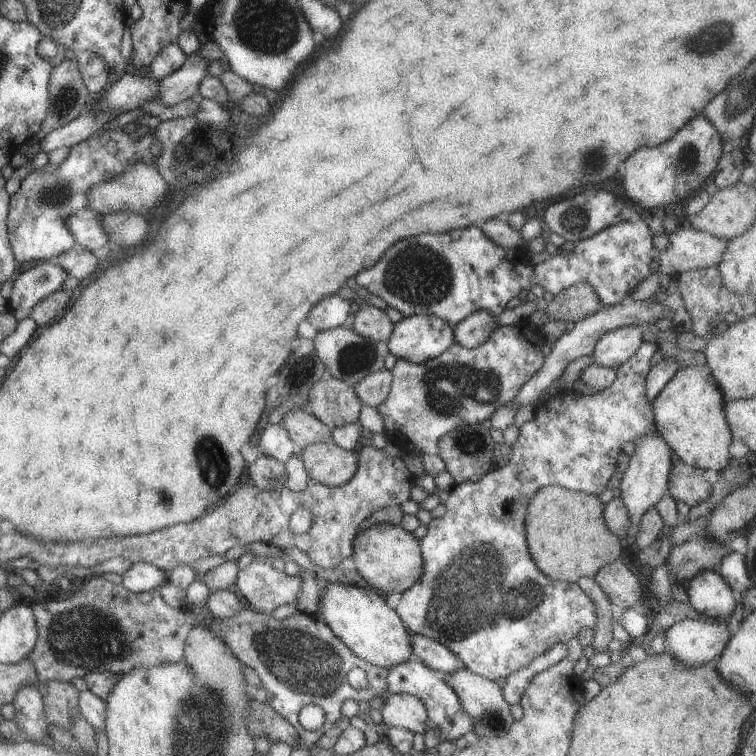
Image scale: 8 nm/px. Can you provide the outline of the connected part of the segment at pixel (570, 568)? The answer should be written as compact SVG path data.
M548 485L530 500L525 526L534 564L540 572L557 581L576 583L580 578L593 577L603 566L629 555L623 539L629 536L631 520L621 497L603 505L598 496Z

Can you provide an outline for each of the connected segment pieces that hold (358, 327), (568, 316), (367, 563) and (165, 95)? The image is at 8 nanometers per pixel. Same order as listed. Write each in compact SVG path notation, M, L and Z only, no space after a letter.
M366 302L355 307L352 330L373 341L387 342L392 334L394 324L380 308Z
M577 282L557 295L550 296L545 312L549 319L577 323L597 313L602 303L593 286L587 282Z
M382 523L371 525L362 531L358 531L354 537L353 553L351 554L355 560L355 569L358 574L376 590L380 590L383 597L391 593L406 592L418 579L423 571L423 556L419 540L414 537L411 530L404 530L400 525L396 526L392 523Z
M190 53L178 70L160 80L157 102L174 108L182 100L194 96L202 80L208 76L208 65L211 62L200 53Z

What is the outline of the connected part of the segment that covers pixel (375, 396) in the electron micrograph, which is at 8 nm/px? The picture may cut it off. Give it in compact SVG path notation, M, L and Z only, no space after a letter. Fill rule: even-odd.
M384 368L366 375L353 387L363 406L377 407L385 398L388 398L392 381L391 372Z

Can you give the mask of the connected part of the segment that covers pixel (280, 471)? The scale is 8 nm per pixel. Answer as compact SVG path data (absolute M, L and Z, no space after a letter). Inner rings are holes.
M260 454L255 462L247 464L252 483L265 491L286 488L285 464L275 458Z

